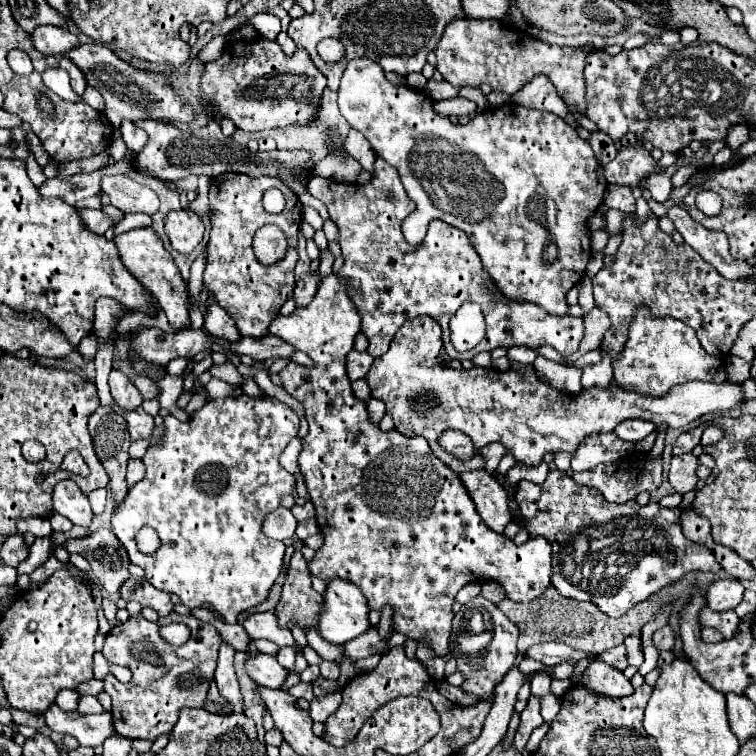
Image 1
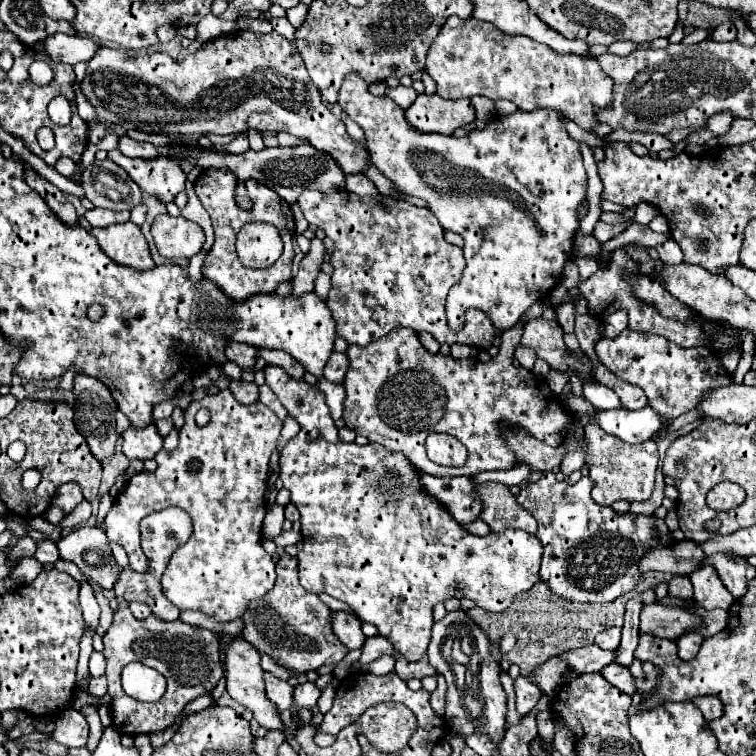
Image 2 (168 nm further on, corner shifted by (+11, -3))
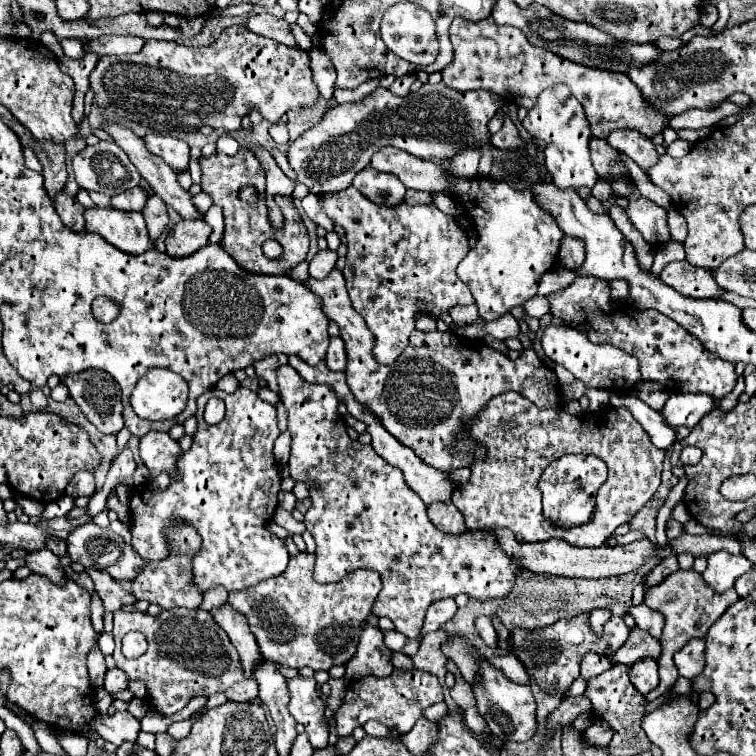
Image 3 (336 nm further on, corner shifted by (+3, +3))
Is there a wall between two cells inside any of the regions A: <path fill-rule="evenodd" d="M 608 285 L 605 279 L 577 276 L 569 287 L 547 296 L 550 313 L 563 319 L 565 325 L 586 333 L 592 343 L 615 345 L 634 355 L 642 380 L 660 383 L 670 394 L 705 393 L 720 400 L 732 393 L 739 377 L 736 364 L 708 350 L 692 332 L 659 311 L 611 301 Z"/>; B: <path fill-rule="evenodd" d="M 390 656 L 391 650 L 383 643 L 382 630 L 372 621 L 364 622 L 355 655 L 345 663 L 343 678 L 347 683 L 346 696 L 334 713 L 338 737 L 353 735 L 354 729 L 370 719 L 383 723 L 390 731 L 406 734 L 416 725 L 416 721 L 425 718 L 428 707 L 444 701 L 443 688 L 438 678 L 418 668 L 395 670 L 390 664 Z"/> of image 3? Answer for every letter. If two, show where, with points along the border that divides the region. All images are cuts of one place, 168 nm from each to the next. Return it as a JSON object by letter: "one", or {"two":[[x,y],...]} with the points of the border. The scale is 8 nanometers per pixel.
{"A":"one","B":{"two":[[395,670],[382,677],[367,675],[346,682]]}}

